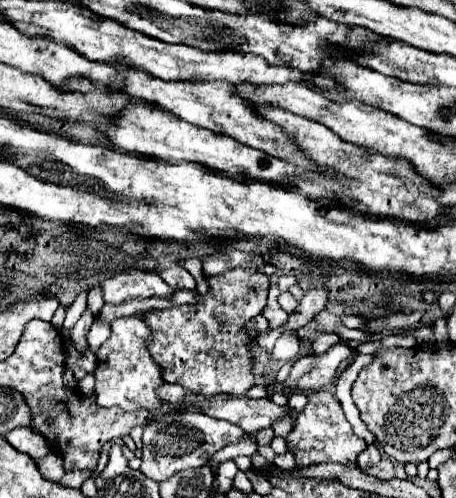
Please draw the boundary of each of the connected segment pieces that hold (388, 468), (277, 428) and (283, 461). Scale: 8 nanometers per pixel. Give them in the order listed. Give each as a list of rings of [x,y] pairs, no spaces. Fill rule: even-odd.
[[[383,460],[381,464],[375,464],[375,468],[371,468],[371,470],[365,470],[369,476],[373,476],[373,478],[377,478],[377,480],[391,480],[391,478],[395,478],[395,466],[393,466],[393,462],[389,462],[389,460]]]
[[[285,416],[285,418],[277,420],[277,422],[275,422],[275,424],[271,426],[271,428],[273,429],[276,436],[280,436],[285,439],[290,431],[293,429],[293,426],[294,420],[292,419],[292,417]]]
[[[287,450],[285,454],[281,454],[281,456],[275,458],[275,464],[277,464],[279,468],[283,468],[283,470],[291,470],[291,468],[297,466],[297,462],[295,462],[295,454],[293,454],[291,450]]]

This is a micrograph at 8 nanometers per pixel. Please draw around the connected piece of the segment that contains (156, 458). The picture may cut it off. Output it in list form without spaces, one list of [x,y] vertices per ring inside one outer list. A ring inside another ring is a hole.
[[[183,412],[179,416],[165,418],[159,424],[145,426],[143,432],[143,464],[141,472],[155,482],[163,482],[175,472],[181,472],[185,468],[199,468],[203,466],[217,450],[221,450],[227,444],[239,442],[247,432],[229,422],[229,420],[219,420],[219,418],[209,418],[207,414],[193,414],[193,412]]]

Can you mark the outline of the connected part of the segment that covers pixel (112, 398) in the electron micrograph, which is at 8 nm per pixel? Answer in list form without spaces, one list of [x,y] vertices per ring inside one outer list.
[[[141,314],[129,318],[117,318],[111,324],[111,336],[101,344],[97,352],[97,370],[95,370],[95,396],[99,406],[119,406],[127,412],[147,410],[151,414],[159,412],[163,406],[157,396],[157,388],[165,384],[163,368],[157,364],[147,348],[147,340],[153,330],[145,324]]]

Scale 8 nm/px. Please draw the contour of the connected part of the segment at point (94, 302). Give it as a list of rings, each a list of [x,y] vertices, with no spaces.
[[[95,286],[93,290],[89,290],[89,300],[87,300],[87,308],[89,308],[89,312],[93,314],[93,316],[97,316],[99,314],[99,310],[103,308],[103,296],[101,296],[101,288],[99,286]]]

